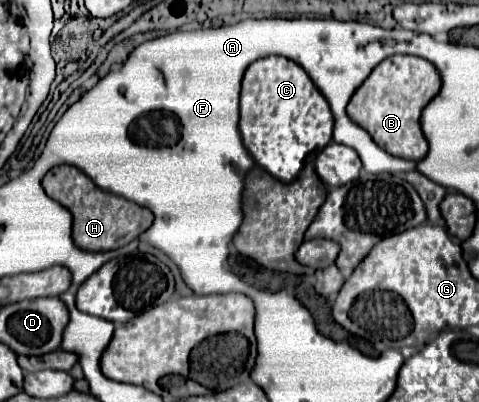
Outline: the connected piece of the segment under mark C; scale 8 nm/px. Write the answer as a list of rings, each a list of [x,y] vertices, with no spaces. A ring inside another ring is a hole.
[[[268,56],[246,68],[240,98],[242,142],[254,162],[274,178],[282,182],[296,180],[306,156],[322,150],[332,140],[332,132],[334,114],[326,98],[296,62],[282,56]]]

